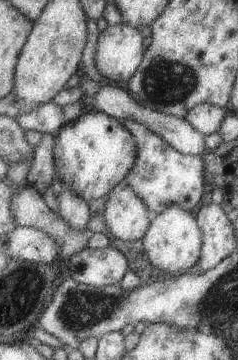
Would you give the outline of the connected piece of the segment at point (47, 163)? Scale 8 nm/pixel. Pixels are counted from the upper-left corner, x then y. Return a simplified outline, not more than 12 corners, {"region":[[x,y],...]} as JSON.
{"region":[[42,133],[24,183],[41,195],[54,175],[54,135]]}

